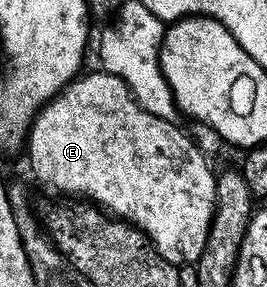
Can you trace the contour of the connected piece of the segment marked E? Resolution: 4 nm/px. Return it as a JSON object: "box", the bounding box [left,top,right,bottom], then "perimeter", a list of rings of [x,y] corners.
{"box":[26,69,216,265],"perimeter":[[[96,69],[93,75],[81,74],[72,80],[59,95],[53,97],[51,101],[45,103],[36,115],[36,119],[28,128],[28,138],[26,140],[26,152],[28,151],[28,163],[32,166],[32,171],[36,174],[36,179],[40,183],[45,183],[48,187],[53,187],[56,191],[61,191],[64,197],[87,197],[97,207],[111,213],[117,219],[123,219],[125,223],[130,223],[134,227],[140,228],[148,236],[156,252],[161,255],[167,263],[177,265],[192,265],[199,259],[200,254],[206,249],[206,241],[210,233],[212,218],[216,212],[216,175],[208,168],[208,163],[204,160],[204,155],[192,144],[192,139],[184,131],[179,131],[167,118],[160,118],[154,113],[148,113],[136,103],[130,88],[119,77],[110,75],[103,69]]]}

